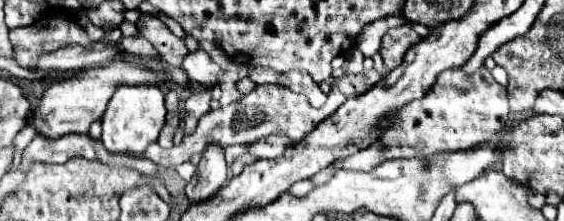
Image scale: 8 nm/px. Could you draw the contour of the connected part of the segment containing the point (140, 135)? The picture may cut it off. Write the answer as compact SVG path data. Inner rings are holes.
M121 85L107 105L103 115L101 141L111 153L141 155L151 143L157 141L165 123L165 93L157 85Z

